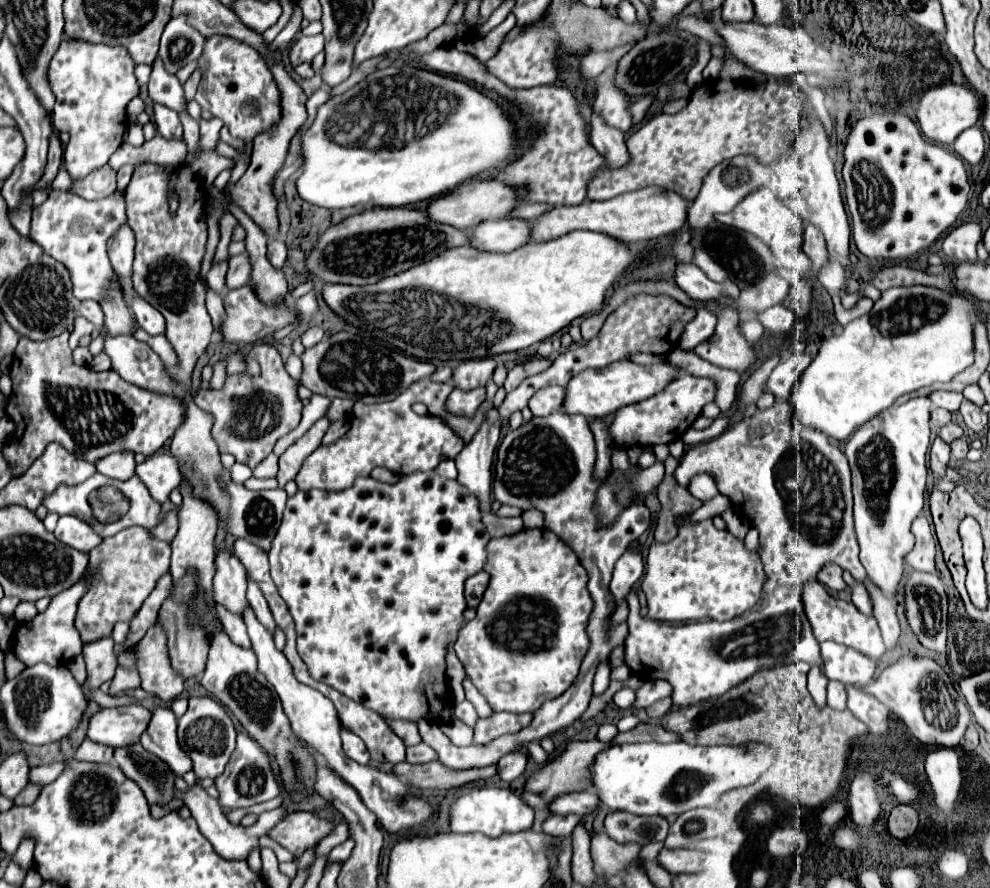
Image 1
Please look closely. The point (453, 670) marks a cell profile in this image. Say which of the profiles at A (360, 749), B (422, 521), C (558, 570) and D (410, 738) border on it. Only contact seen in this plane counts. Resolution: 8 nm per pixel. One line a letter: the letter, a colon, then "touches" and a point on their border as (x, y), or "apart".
A: apart
B: touches (445, 670)
C: touches (459, 660)
D: apart

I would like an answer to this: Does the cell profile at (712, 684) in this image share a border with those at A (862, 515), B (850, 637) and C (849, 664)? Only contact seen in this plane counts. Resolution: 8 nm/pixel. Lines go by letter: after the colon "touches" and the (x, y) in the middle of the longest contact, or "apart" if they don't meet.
A: touches (851, 491)
B: touches (805, 613)
C: touches (820, 655)

